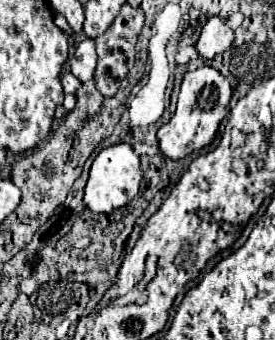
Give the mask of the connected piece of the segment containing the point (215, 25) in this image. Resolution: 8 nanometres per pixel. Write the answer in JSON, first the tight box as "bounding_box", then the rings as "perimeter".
{"bounding_box":[195,16,233,60],"perimeter":[[[213,16],[203,26],[195,48],[199,56],[203,56],[205,60],[213,60],[217,54],[229,50],[231,44],[233,44],[233,30],[227,26],[223,18]]]}

